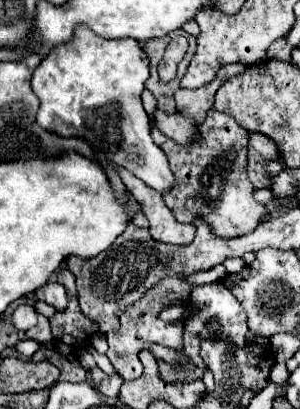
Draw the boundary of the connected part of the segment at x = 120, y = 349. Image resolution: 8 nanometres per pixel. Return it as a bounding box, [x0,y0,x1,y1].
[105,285,183,379]

